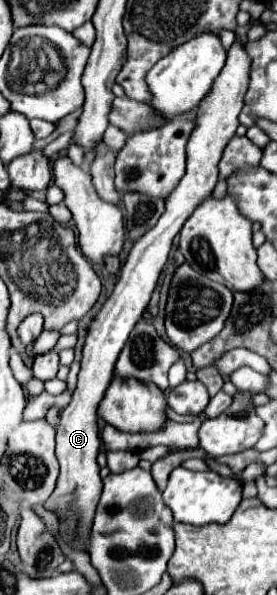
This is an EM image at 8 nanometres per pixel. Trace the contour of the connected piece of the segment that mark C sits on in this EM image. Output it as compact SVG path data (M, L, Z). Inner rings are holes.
M235 42L227 52L225 68L217 76L211 94L201 102L197 110L197 126L187 144L187 172L179 180L177 188L167 196L165 212L159 218L159 222L133 244L129 258L119 272L121 276L115 284L113 294L107 298L103 308L95 316L89 328L89 334L85 338L79 382L73 392L73 400L61 412L61 424L57 426L57 458L61 464L61 474L59 474L55 492L51 494L49 502L45 502L45 510L55 512L59 518L67 518L67 516L75 518L77 522L75 532L69 534L63 528L59 528L59 536L75 550L87 550L95 506L99 502L101 488L103 488L103 482L99 476L99 464L97 464L97 454L101 446L99 416L97 416L99 402L103 400L105 390L111 384L117 356L125 346L129 332L141 320L141 314L145 312L145 306L151 300L159 274L167 264L173 238L179 234L181 226L193 214L193 210L205 200L205 196L209 196L209 192L213 192L217 184L217 160L221 160L221 152L225 150L225 144L235 136L235 130L239 126L237 116L243 108L243 96L247 92L249 60L251 58L247 56L245 48L241 48L239 42ZM71 504L75 504L77 510L71 510L69 508Z

